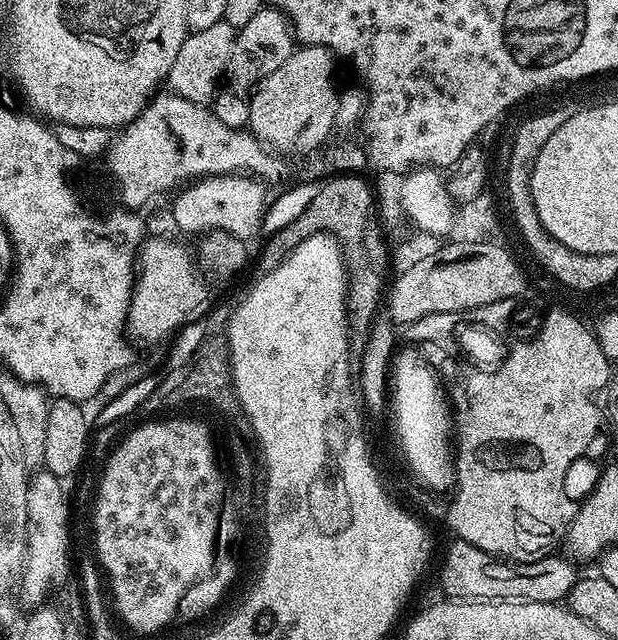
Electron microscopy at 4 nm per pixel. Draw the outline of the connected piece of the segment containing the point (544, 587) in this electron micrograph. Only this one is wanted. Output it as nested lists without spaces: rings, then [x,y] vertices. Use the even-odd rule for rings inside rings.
[[[454,540],[442,566],[442,590],[450,600],[521,600],[561,603],[579,580],[569,557],[551,556],[535,562],[511,562],[494,557],[472,544]]]

